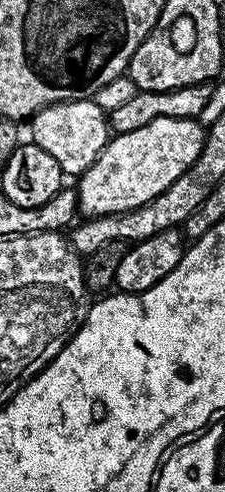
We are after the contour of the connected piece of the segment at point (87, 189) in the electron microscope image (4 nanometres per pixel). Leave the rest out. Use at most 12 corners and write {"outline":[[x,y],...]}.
{"outline":[[197,119],[110,136],[80,174],[86,218],[163,195],[195,159]]}

